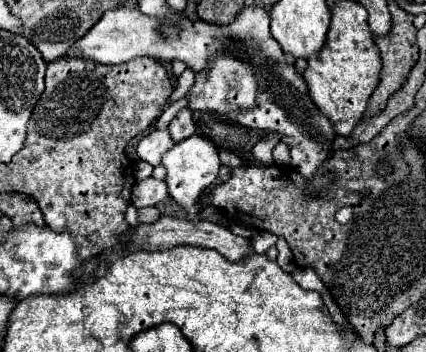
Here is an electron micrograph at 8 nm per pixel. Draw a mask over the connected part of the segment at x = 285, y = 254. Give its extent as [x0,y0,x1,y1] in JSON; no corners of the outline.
[276,237,296,273]

